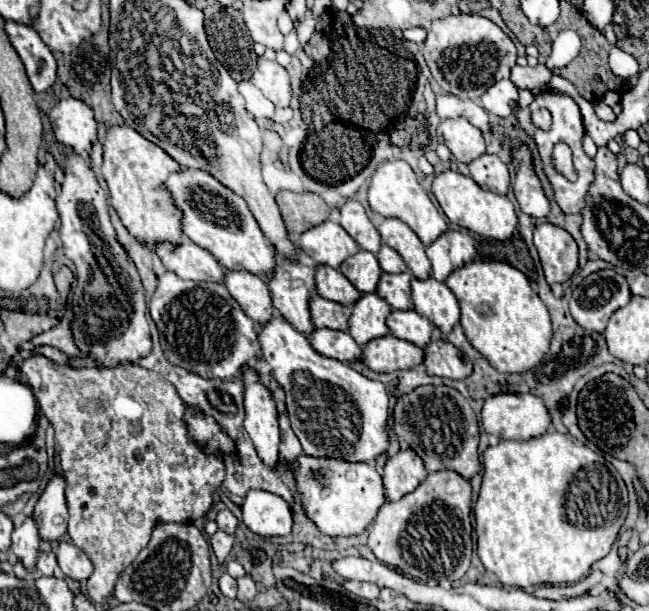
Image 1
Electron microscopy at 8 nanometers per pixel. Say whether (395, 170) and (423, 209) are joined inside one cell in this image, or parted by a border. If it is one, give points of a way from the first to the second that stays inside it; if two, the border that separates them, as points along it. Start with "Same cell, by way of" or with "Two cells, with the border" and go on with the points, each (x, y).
Same cell, by way of (422, 209)

